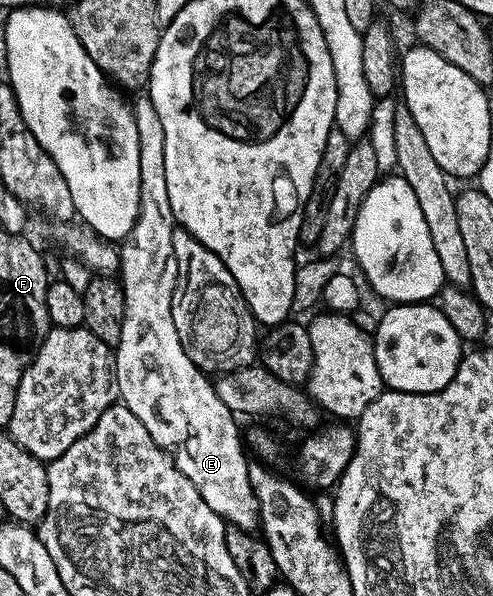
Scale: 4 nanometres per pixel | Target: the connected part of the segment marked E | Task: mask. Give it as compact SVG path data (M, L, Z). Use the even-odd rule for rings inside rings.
M141 94L137 101L132 101L133 117L135 118L135 126L139 134L139 214L135 226L130 230L127 239L120 245L121 266L119 269L119 279L121 289L125 295L125 313L123 314L123 334L121 340L115 346L115 363L117 365L117 395L120 403L127 406L127 410L131 410L131 414L135 414L135 418L139 418L139 422L143 422L143 426L147 426L147 434L151 434L151 438L156 444L169 453L173 457L175 466L179 470L183 470L183 474L187 474L187 478L191 478L191 482L195 486L195 490L199 490L199 494L203 494L203 502L207 502L207 506L211 506L211 510L215 510L215 514L219 514L226 525L234 528L244 528L253 530L258 527L259 517L257 514L257 499L253 493L253 487L248 480L248 468L250 461L245 460L245 448L243 443L243 432L237 429L238 417L231 410L227 410L227 406L223 406L222 400L219 398L214 381L210 379L206 373L195 366L195 362L191 362L191 358L187 358L187 354L183 350L183 342L179 342L179 330L175 330L175 318L171 318L171 310L173 309L173 295L175 294L175 286L177 285L177 267L175 266L175 254L173 253L173 229L175 221L173 211L171 210L171 198L167 198L167 166L163 166L163 150L165 143L163 142L163 121L159 119L159 114L155 114L155 106L151 102L148 94Z

